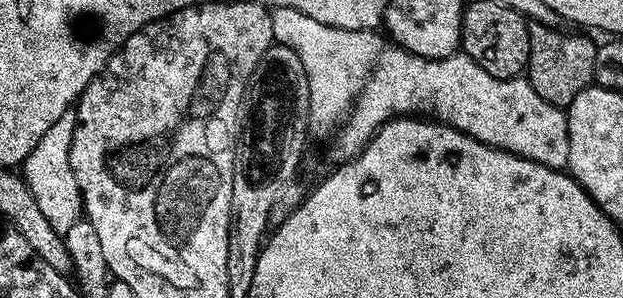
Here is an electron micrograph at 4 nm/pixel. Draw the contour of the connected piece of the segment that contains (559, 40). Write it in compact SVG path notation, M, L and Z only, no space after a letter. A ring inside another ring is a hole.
M528 22L529 29L529 61L525 78L533 85L537 97L549 101L549 105L566 109L581 93L581 89L592 86L595 78L596 40L591 40L587 33L574 35L571 31L563 31L559 27L550 27L544 23Z

